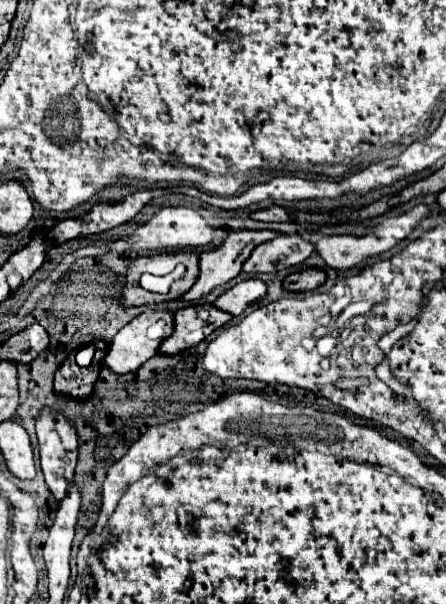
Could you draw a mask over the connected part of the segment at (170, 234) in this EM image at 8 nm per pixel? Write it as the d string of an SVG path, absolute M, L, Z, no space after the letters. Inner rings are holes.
M161 208L151 222L147 222L145 226L137 228L137 238L125 238L125 240L117 240L117 242L109 242L103 244L101 248L105 248L107 252L137 252L137 250L183 250L189 246L195 248L203 248L203 246L211 246L215 240L215 228L207 224L205 218L201 218L195 210L191 208Z

